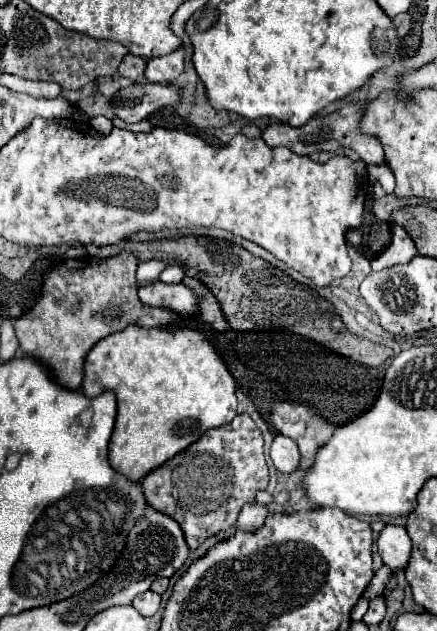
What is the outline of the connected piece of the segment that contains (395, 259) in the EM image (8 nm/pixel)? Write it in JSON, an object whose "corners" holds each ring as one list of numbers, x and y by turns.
{"corners":[[393,225,392,227,392,240,390,247,380,253,376,259,372,259,372,271,380,271,392,265,400,265,400,263,408,263,412,261,412,257,416,255,416,245,410,239,410,235,406,233,404,227,400,225]]}

